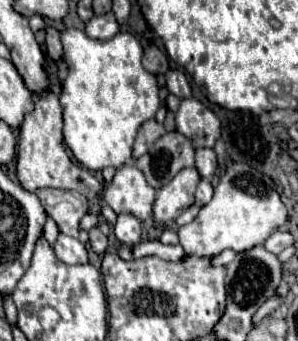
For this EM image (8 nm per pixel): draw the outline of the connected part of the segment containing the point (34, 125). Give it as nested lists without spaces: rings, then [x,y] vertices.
[[[49,90],[47,96],[35,98],[35,108],[29,112],[21,124],[19,130],[19,148],[17,148],[17,178],[21,186],[29,192],[35,192],[37,188],[61,188],[61,190],[77,190],[85,198],[95,198],[101,190],[97,178],[89,174],[79,164],[73,164],[69,160],[67,148],[63,144],[63,108],[59,104],[59,96]]]

